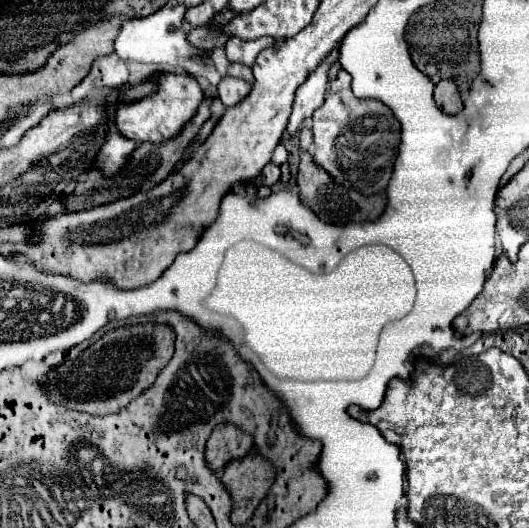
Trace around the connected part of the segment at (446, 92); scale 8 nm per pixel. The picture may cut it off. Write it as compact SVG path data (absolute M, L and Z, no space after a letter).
M442 80L434 88L434 100L446 114L456 114L462 110L462 100L458 94L458 88L452 80Z

